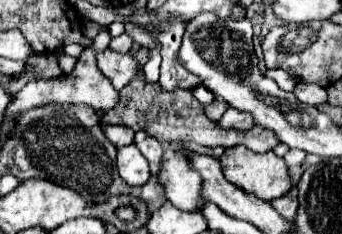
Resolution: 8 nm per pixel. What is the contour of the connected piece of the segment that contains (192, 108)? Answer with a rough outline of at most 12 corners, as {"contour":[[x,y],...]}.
{"contour":[[151,51],[133,53],[137,75],[105,125],[147,131],[161,145],[245,145],[271,151],[267,127],[223,129],[189,89],[147,83]]}

